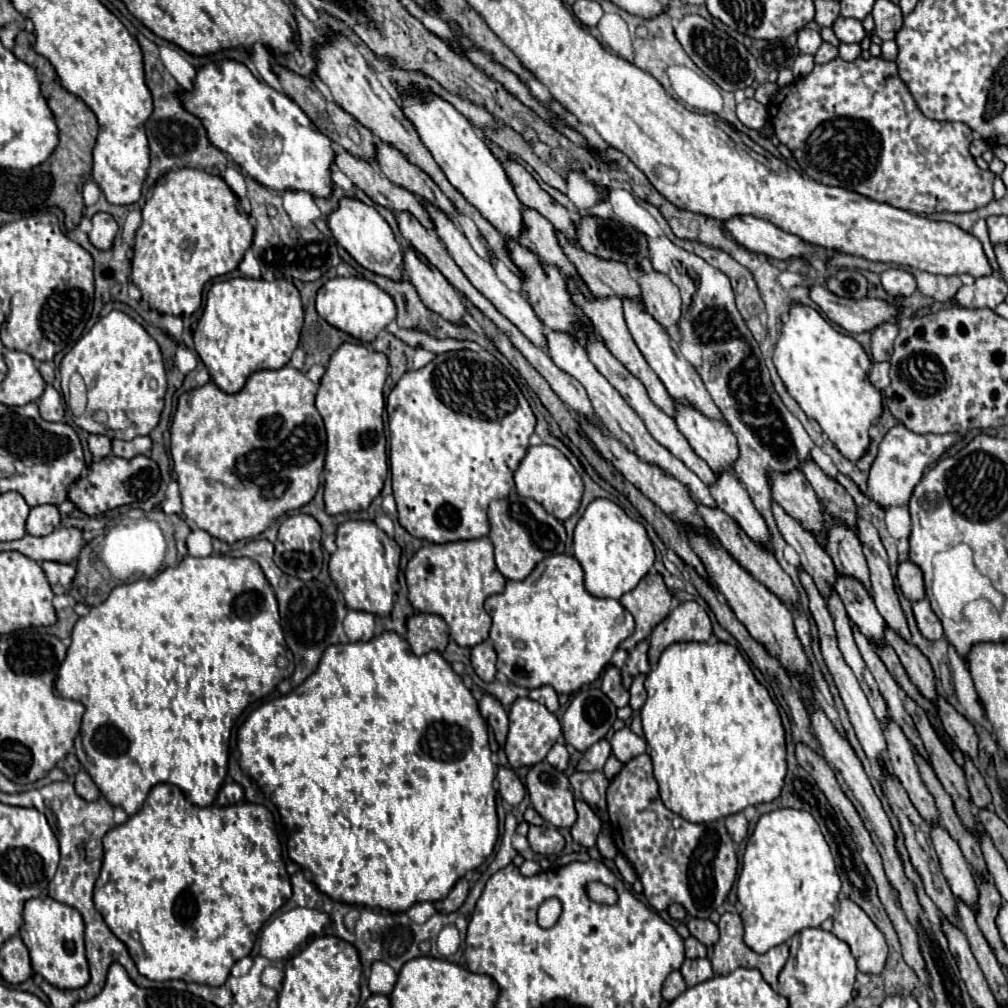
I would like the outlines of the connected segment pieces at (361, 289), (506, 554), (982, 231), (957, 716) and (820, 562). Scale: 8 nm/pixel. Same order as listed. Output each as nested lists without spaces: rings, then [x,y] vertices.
[[[335,277],[323,283],[323,287],[317,291],[317,313],[333,327],[349,333],[351,337],[373,343],[375,337],[395,319],[397,307],[389,293],[385,293],[381,287],[377,287],[369,279],[361,277]]]
[[[517,493],[507,495],[505,499],[493,501],[489,505],[489,539],[495,547],[495,563],[497,569],[505,575],[505,579],[521,581],[525,579],[535,563],[545,559],[547,555],[559,555],[565,551],[565,527],[553,515],[549,515],[539,503],[533,499],[521,497]]]
[[[983,219],[975,223],[975,227],[973,227],[973,235],[983,243],[983,249],[985,249],[985,253],[987,253],[991,265],[997,265],[997,263],[995,263],[995,257],[993,257],[993,247],[991,247],[991,241],[989,241],[989,235],[987,235],[987,225],[985,225]]]
[[[937,697],[937,707],[939,707],[941,723],[943,723],[945,731],[949,733],[949,737],[959,745],[959,749],[963,753],[967,753],[973,761],[977,761],[977,735],[975,735],[975,727],[961,713],[957,713],[955,707],[947,699]]]
[[[771,501],[773,507],[773,517],[777,521],[777,527],[783,535],[783,539],[799,553],[799,559],[805,567],[805,571],[815,579],[815,585],[819,587],[823,595],[823,583],[833,589],[835,585],[835,567],[831,557],[825,553],[825,549],[819,545],[815,535],[807,531],[797,519],[793,519],[789,513],[785,513],[779,503]]]

